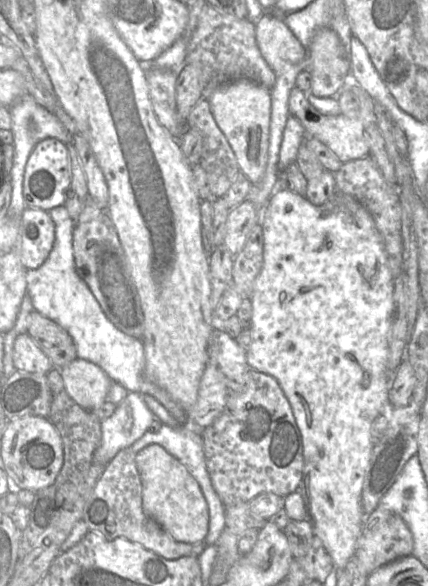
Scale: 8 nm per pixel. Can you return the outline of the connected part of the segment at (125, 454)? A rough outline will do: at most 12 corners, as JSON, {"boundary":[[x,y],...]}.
{"boundary":[[131,447],[104,467],[82,520],[168,560],[204,542],[175,541],[143,509]]}

